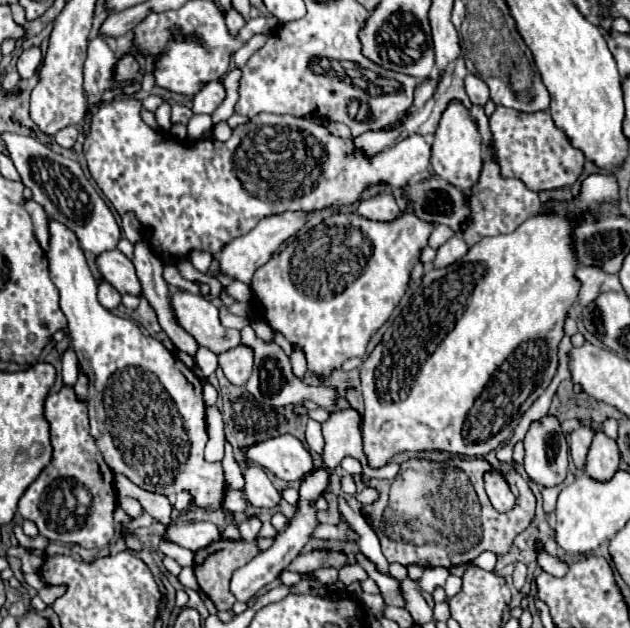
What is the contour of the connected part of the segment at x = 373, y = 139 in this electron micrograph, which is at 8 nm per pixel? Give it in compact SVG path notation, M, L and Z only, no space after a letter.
M397 126L393 130L385 130L385 132L365 132L353 140L355 140L355 146L359 146L363 152L375 154L375 152L383 150L385 146L393 144L393 140L401 134L401 130L403 130L403 126Z

